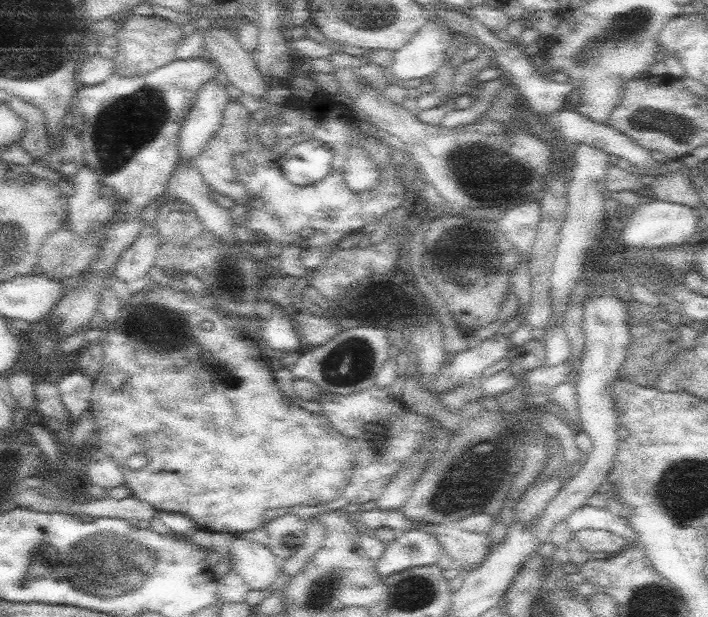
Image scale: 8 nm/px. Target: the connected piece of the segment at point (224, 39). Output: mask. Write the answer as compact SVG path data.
M224 28L203 30L203 35L206 50L233 84L232 90L260 101L268 100L266 94L273 86L266 83L268 78L262 75L254 55L240 44L238 37Z

